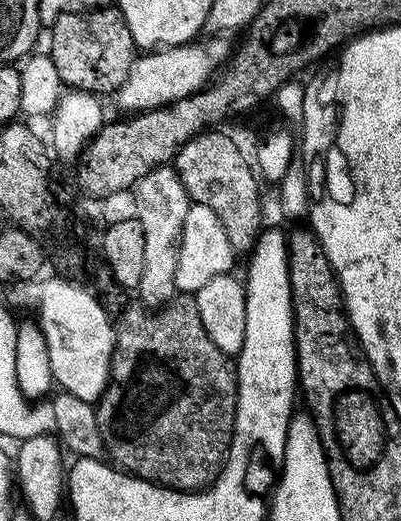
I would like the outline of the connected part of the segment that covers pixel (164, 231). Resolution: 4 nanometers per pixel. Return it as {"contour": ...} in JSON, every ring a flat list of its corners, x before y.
{"contour":[[172,165,157,166,148,170,131,191,135,217,143,228,143,280,139,280,137,294,140,301,149,308,166,305,177,292,175,284,175,264,183,232,183,220,191,205,189,193,181,177]]}

